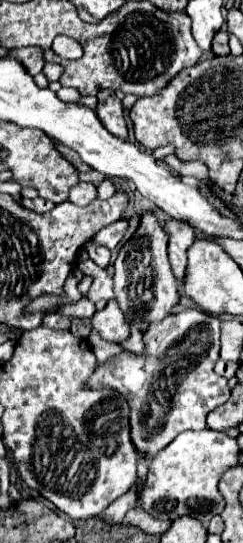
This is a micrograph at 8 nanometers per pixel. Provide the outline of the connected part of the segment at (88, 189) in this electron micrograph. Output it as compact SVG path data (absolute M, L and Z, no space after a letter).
M78 183L70 189L68 201L74 205L88 205L96 199L96 187L92 183Z

